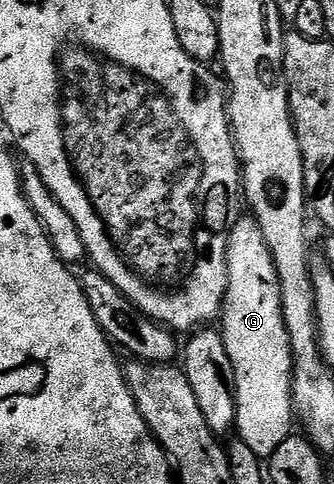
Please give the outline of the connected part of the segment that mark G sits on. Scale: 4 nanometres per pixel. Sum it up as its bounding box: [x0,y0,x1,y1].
[221,218,295,458]

